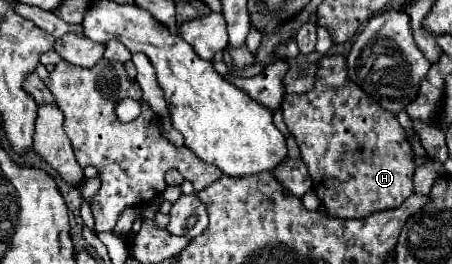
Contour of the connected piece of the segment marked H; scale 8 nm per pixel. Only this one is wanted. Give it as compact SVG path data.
M324 56L318 62L318 78L312 92L306 94L286 94L282 102L284 122L296 144L300 148L302 160L312 178L312 190L324 208L326 216L342 218L360 218L370 212L400 208L404 200L414 192L412 174L414 174L414 150L406 138L404 128L392 112L376 108L376 102L360 90L346 76L346 58L344 56Z

